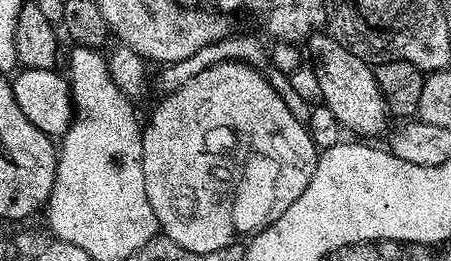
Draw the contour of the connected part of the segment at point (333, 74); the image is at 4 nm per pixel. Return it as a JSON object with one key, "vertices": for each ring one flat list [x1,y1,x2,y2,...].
{"vertices":[[322,31,313,32,309,36,306,47,309,47,312,55,310,66,318,80,323,106,328,107,334,113,334,117,337,117,345,130,350,129,358,134,355,136,371,139,370,137,380,134,385,129,388,119,390,120,390,112,384,95,381,93,380,86,377,83,375,70,371,66,368,67,368,61,365,58,356,57,348,48,342,46,338,40,333,39,329,34]]}

